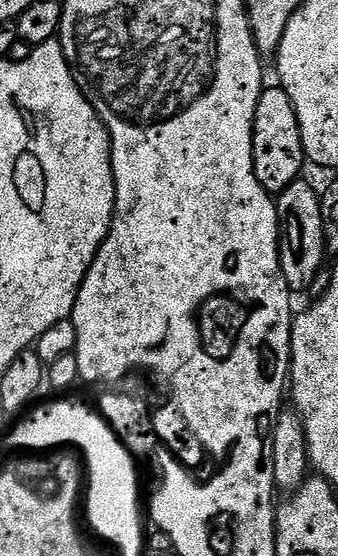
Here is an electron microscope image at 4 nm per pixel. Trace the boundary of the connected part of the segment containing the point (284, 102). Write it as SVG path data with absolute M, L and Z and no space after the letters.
M281 87L263 88L254 120L254 174L271 195L281 195L294 181L303 176L302 165L307 164L302 149L300 123L292 99Z

